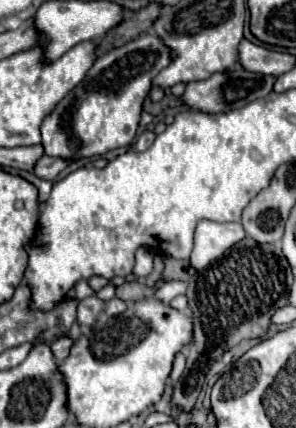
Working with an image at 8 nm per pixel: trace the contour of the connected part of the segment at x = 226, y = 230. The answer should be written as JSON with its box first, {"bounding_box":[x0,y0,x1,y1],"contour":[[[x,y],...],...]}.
{"bounding_box":[190,220,246,270],"contour":[[[202,220],[194,236],[194,250],[190,256],[192,266],[198,270],[206,268],[206,264],[214,262],[218,256],[222,256],[222,252],[232,248],[244,236],[246,234],[240,222],[218,224],[218,222]]]}

